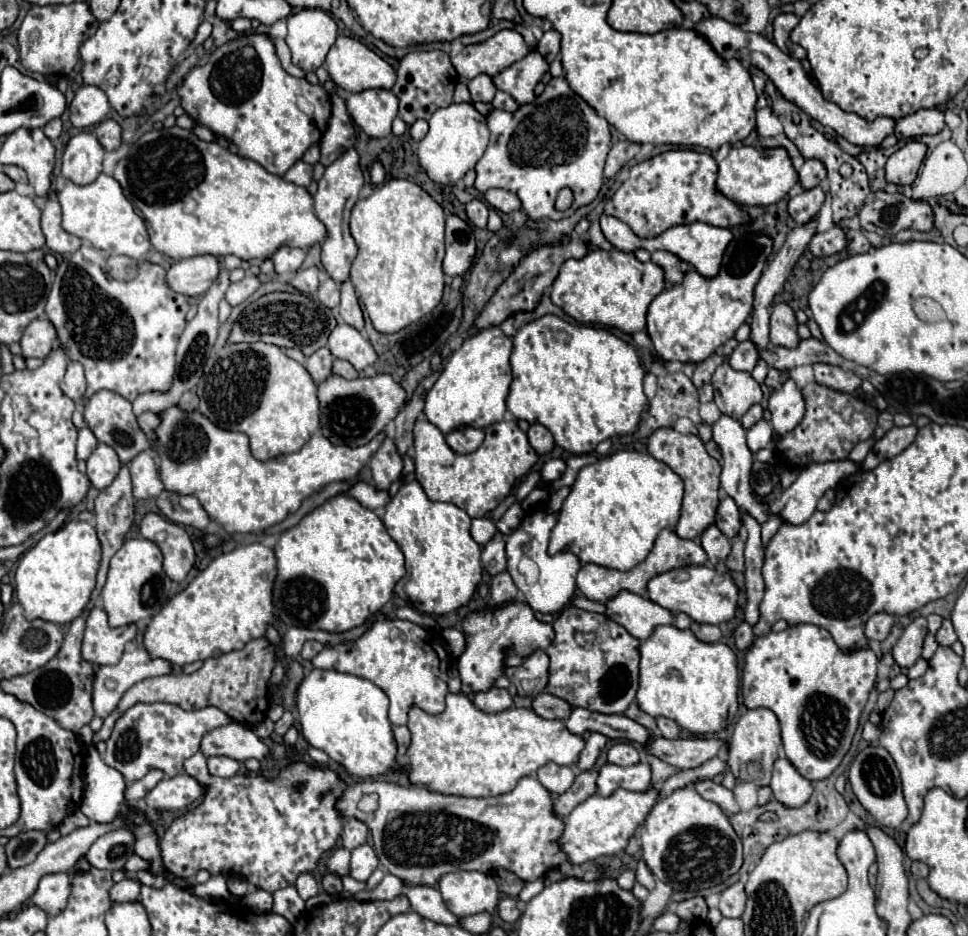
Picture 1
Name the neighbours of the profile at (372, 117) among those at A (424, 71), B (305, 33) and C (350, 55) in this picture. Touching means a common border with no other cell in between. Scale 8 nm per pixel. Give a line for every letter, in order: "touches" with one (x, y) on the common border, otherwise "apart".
A: touches (397, 101)
B: apart
C: touches (368, 88)

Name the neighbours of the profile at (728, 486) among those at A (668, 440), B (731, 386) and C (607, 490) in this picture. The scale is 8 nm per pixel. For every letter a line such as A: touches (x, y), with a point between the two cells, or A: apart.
A: touches (719, 479)
B: touches (731, 416)
C: apart

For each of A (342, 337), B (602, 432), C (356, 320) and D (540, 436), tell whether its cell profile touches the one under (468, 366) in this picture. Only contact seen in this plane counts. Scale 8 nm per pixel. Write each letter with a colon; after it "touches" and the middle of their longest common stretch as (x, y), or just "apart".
A: apart
B: touches (511, 373)
C: apart
D: apart

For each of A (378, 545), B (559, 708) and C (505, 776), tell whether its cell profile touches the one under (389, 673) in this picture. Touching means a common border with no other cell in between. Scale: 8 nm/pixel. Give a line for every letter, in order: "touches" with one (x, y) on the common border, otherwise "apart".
A: touches (374, 614)
B: apart
C: touches (426, 711)

